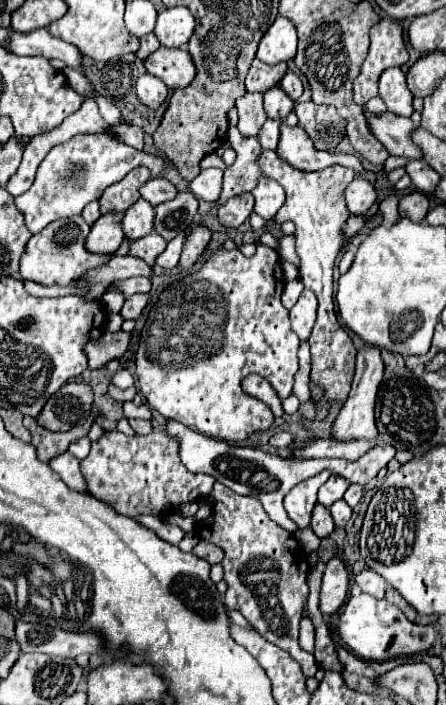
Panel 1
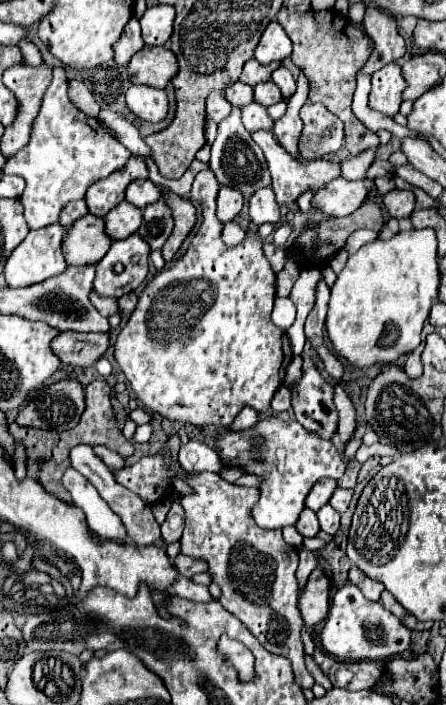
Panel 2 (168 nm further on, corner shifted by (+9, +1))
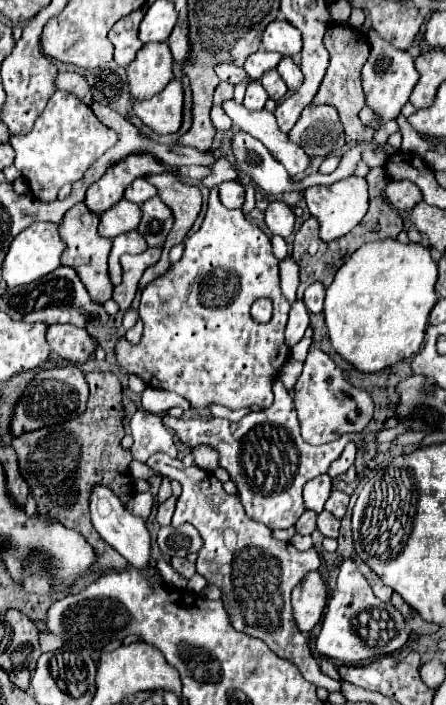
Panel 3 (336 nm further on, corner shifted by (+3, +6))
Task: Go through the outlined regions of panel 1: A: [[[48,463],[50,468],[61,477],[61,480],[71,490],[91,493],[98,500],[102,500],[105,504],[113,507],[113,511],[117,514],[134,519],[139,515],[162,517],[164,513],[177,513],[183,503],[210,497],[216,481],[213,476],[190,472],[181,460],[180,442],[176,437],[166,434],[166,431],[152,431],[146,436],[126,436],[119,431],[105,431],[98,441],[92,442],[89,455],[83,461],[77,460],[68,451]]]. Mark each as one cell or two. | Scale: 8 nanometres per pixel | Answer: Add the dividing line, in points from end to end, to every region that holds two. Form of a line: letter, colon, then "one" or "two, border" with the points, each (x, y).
A: two, border (80, 461), (80, 471), (89, 492)

